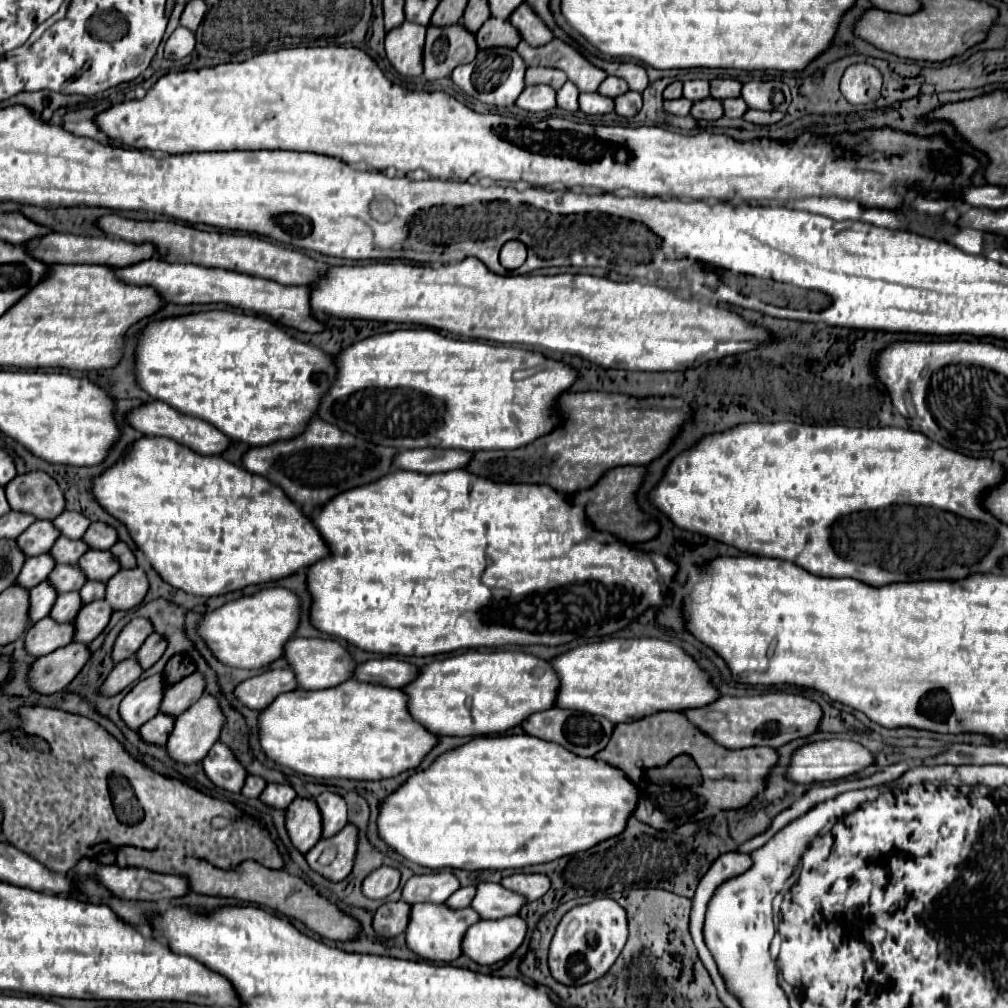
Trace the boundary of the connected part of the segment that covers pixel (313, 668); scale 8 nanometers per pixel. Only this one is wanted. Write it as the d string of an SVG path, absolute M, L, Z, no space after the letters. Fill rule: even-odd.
M288 639L284 645L284 655L288 661L288 667L296 675L298 687L304 689L328 689L334 685L340 685L342 681L352 677L352 667L356 665L350 657L350 653L332 639Z

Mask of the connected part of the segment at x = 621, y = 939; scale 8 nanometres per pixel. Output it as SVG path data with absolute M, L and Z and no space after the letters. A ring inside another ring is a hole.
M610 897L594 899L586 905L572 907L556 927L556 935L550 943L548 965L552 977L566 985L584 985L602 977L618 959L628 939L628 915L622 905Z

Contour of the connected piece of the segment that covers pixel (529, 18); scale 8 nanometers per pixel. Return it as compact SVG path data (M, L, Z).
M526 3L516 7L508 21L518 29L520 37L532 47L540 47L552 41L552 31L534 15L534 11Z

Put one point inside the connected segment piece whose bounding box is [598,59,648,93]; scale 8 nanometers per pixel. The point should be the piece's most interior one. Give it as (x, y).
(634, 75)

